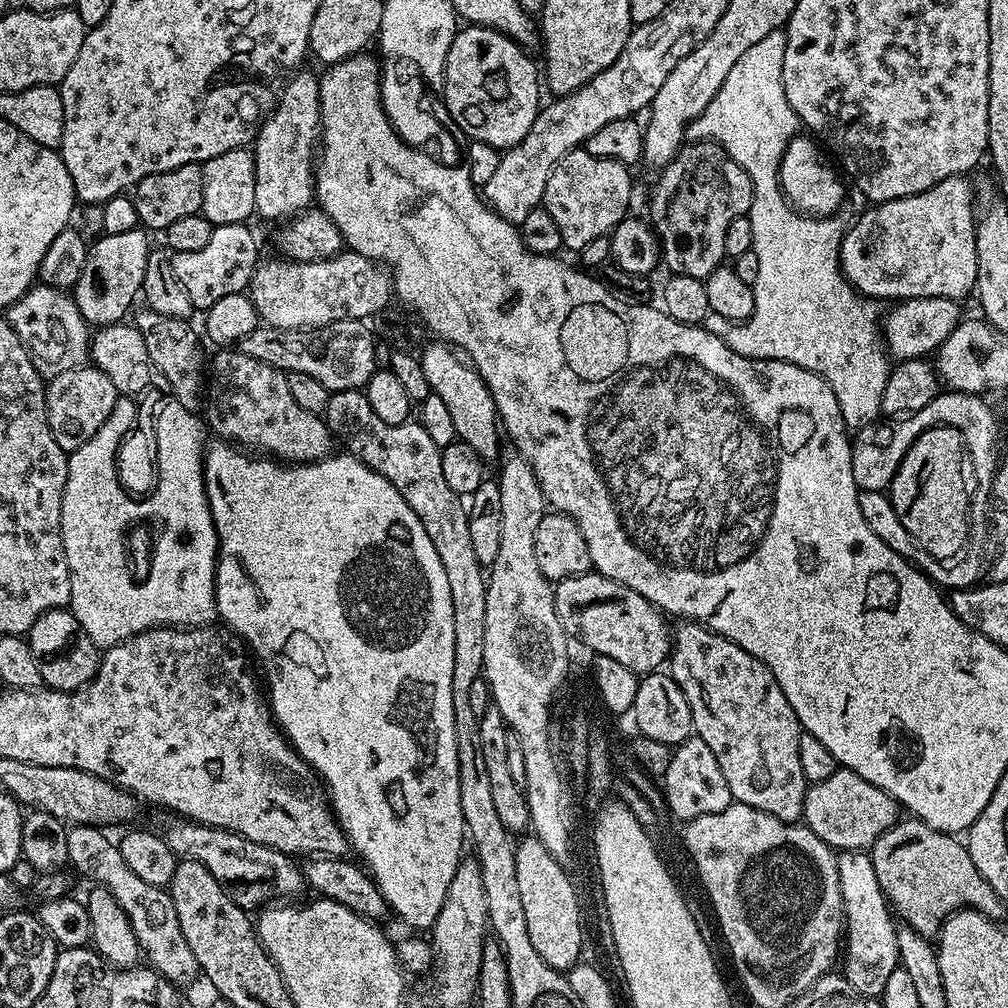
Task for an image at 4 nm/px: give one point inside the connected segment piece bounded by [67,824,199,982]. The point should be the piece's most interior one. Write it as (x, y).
(154, 918)

